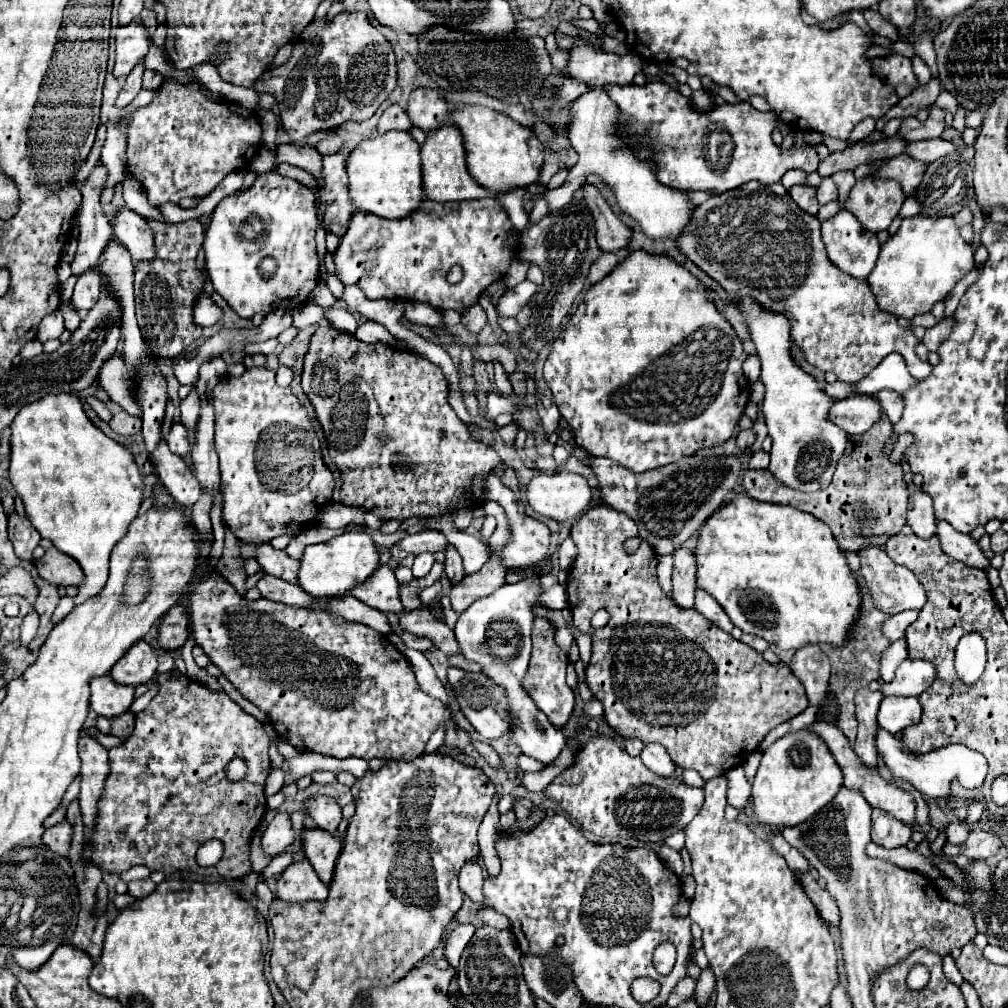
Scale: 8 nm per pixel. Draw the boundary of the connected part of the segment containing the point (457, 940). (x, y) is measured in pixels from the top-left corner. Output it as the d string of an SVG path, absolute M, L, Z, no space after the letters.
M460 924L448 938L448 944L446 944L446 958L448 962L456 968L458 966L458 960L460 960L460 954L464 950L464 946L470 942L470 938L474 936L474 930L476 926L474 924Z

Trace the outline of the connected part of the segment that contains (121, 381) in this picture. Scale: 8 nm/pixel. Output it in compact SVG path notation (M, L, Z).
M120 350L114 354L114 358L104 364L98 380L102 384L102 388L108 392L110 400L120 404L128 414L132 416L140 416L140 408L136 408L136 404L132 404L132 394L128 392L128 382L126 382L126 372L124 372L124 362L120 360Z

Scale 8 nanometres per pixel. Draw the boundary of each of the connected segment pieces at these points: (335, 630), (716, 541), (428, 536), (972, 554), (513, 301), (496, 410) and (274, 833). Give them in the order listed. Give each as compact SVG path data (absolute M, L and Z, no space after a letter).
M210 556L206 560L198 558L198 564L196 564L196 570L192 574L192 580L188 582L188 588L190 588L188 590L188 600L190 600L190 610L192 610L190 630L194 634L194 642L206 652L206 656L212 660L212 664L216 664L222 670L222 674L238 688L238 692L246 700L250 700L262 712L266 712L266 716L272 722L278 738L292 744L298 752L318 752L318 754L334 756L334 758L356 756L356 758L364 758L364 760L372 760L372 758L414 760L424 752L426 742L438 730L438 726L444 726L444 730L446 730L444 732L444 746L456 748L456 724L454 724L454 718L452 718L448 706L440 700L430 698L428 694L424 694L418 688L414 672L412 672L410 664L406 662L406 658L386 640L384 634L376 632L374 628L368 628L368 626L362 626L362 624L352 624L352 622L346 622L346 620L340 620L340 618L334 618L334 616L322 614L322 612L312 612L312 610L306 610L306 608L292 608L292 606L286 606L286 604L276 604L276 602L270 602L270 600L264 600L264 598L260 598L256 602L250 602L244 596L240 596L236 592L236 588L216 568L210 566Z
M738 494L734 500L730 500L724 506L720 506L702 524L698 540L696 540L696 548L694 548L694 558L696 558L696 588L708 592L724 608L724 612L732 620L732 624L738 626L742 632L756 634L756 636L768 640L770 644L780 646L782 650L796 650L796 648L802 648L804 644L820 644L820 642L830 642L830 644L838 644L840 646L844 642L844 638L846 638L846 632L848 632L850 624L854 622L854 618L858 614L858 608L860 608L860 592L858 592L856 578L850 572L842 550L838 548L836 540L832 538L830 528L822 520L816 520L812 514L800 512L798 508L788 506L788 504L760 502L760 500L752 500L746 494Z
M418 532L418 534L408 534L400 540L400 550L410 552L410 554L420 554L420 552L438 552L444 548L444 536L438 532Z
M938 520L938 538L942 542L942 548L948 556L974 566L974 568L990 568L990 560L984 556L984 552L978 548L978 542L970 534L956 532L946 520Z
M528 280L520 282L516 288L506 290L496 304L496 314L502 318L516 318L516 314L522 310L522 306L530 300L534 292L536 292L536 284Z
M488 392L488 400L486 400L486 418L488 420L494 420L498 414L502 412L510 412L514 414L518 408L516 408L516 402L498 394L498 392Z
M278 812L262 834L262 850L268 856L276 856L284 852L292 844L292 840L294 840L294 832L292 832L288 814Z

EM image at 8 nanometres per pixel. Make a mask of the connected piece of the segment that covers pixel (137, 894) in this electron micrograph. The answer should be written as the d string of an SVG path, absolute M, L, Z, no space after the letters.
M138 880L138 882L130 882L128 884L128 894L136 900L140 898L146 898L150 892L154 892L156 884L152 880Z

